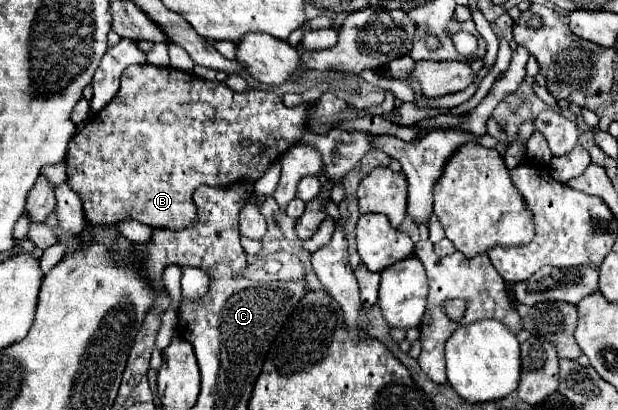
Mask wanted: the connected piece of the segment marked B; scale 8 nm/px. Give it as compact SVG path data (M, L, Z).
M131 65L123 71L121 75L121 87L119 93L111 99L111 103L101 109L87 125L83 131L77 131L77 135L73 137L73 141L69 143L69 153L67 153L67 177L69 177L69 185L73 191L79 193L81 201L83 201L83 211L85 211L85 219L91 223L99 223L99 225L115 225L121 219L135 219L143 225L149 225L153 229L157 227L167 227L167 229L181 229L191 225L191 221L195 219L195 205L193 205L193 191L201 185L231 185L239 179L253 179L257 181L265 169L277 161L287 149L293 147L293 141L297 141L297 133L301 133L301 129L305 127L307 121L307 105L299 105L293 109L287 109L281 101L281 97L277 93L267 93L267 91L259 91L259 89L249 89L245 93L235 93L231 91L225 83L217 83L217 81L205 81L195 77L193 73L183 73L177 71L173 67L155 67L155 65Z

